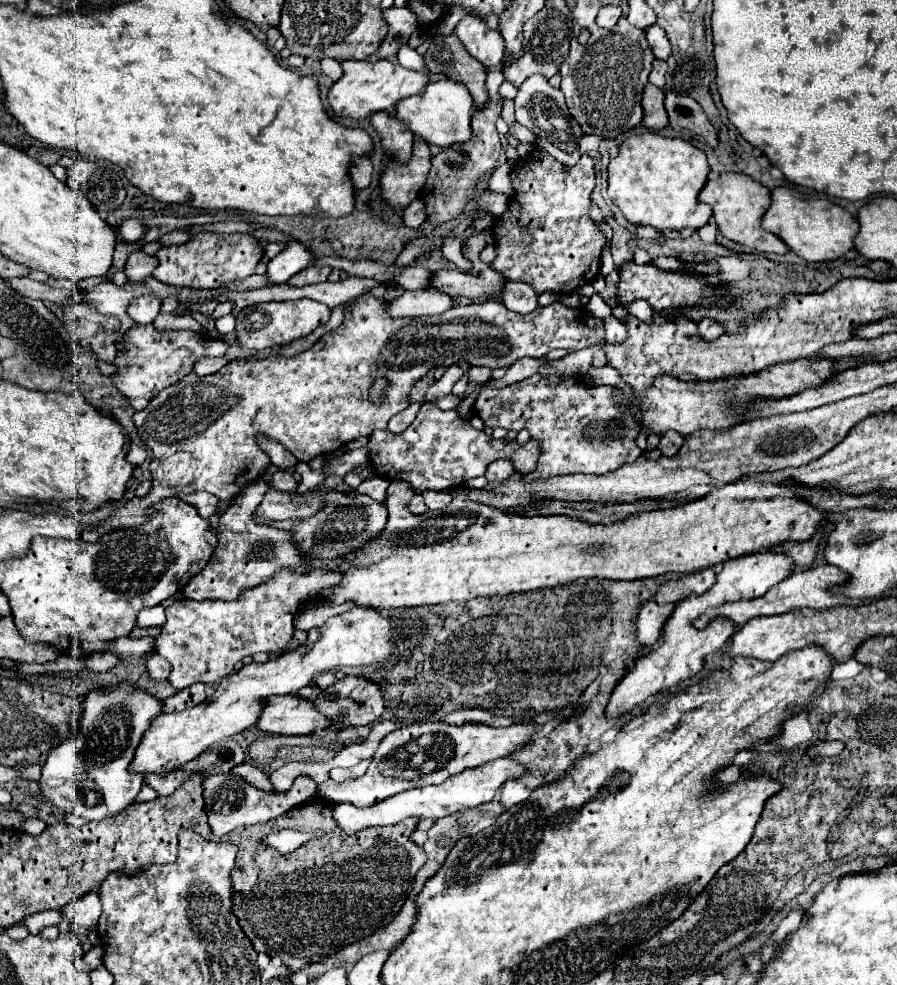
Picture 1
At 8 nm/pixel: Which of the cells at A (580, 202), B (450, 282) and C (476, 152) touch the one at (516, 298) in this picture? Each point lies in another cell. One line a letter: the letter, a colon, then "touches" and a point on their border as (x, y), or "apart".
A: touches (525, 283)
B: touches (503, 288)
C: apart

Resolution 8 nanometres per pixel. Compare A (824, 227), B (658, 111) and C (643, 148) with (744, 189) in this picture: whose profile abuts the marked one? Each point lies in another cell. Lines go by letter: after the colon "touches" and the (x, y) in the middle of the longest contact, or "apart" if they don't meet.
A: touches (767, 229)
B: apart
C: touches (705, 202)

